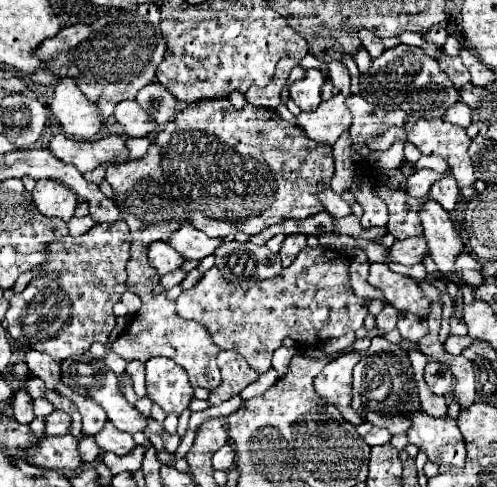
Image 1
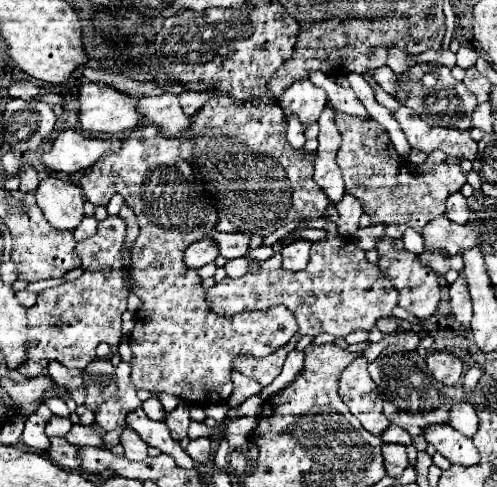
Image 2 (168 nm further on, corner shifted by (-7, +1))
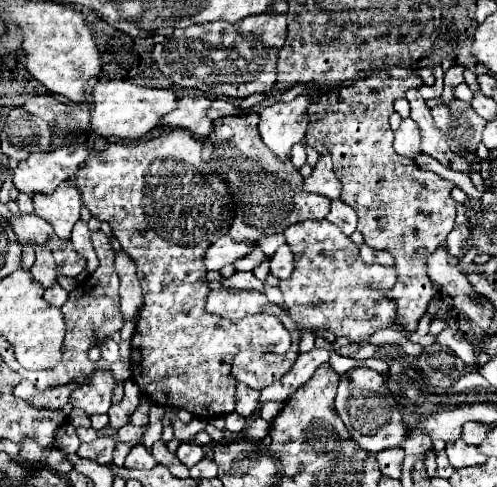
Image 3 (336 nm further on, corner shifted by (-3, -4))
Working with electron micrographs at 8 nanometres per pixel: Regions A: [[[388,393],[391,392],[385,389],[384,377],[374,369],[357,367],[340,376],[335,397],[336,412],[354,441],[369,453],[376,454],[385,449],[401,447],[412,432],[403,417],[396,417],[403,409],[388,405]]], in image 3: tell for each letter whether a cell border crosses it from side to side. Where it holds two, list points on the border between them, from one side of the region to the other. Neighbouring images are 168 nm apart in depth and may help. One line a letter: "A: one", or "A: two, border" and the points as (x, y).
A: one

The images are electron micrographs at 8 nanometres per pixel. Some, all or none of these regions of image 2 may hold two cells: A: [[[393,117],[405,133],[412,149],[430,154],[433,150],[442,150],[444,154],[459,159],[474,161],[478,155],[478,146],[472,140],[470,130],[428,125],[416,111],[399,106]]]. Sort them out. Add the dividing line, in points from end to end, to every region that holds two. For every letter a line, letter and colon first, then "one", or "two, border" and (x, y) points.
A: one

